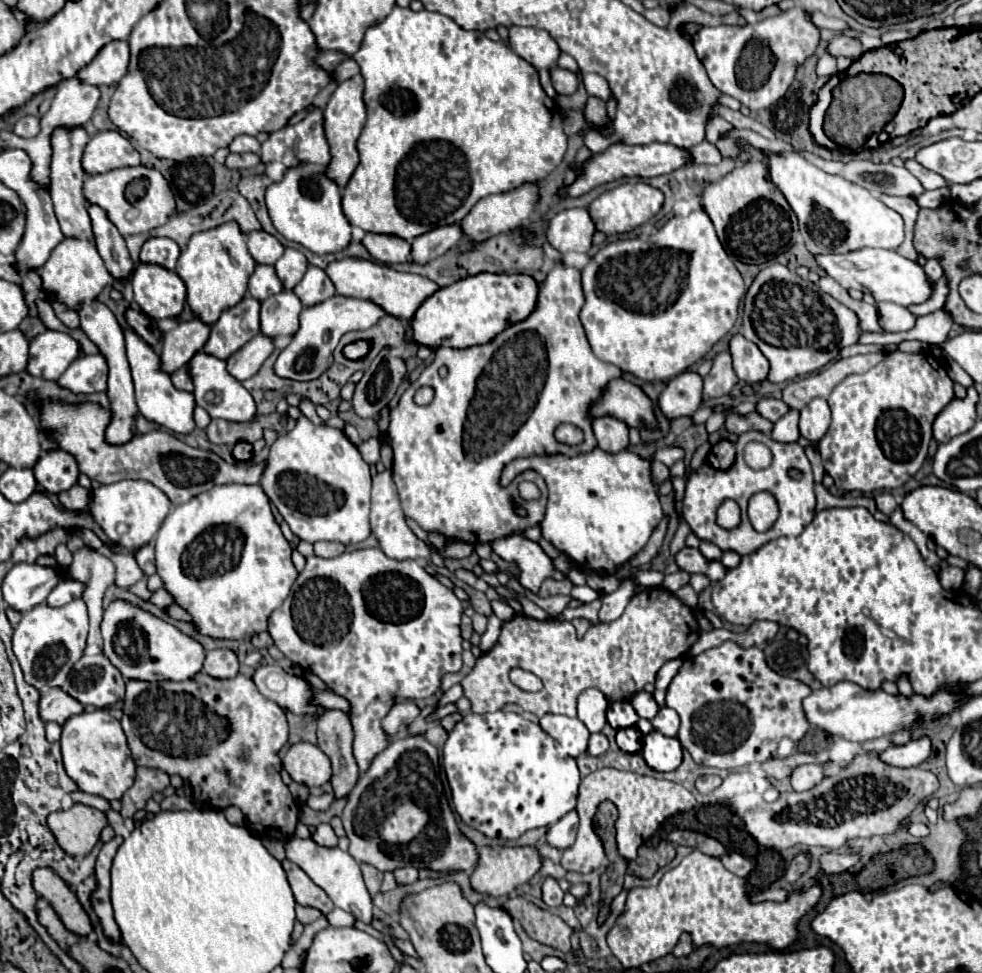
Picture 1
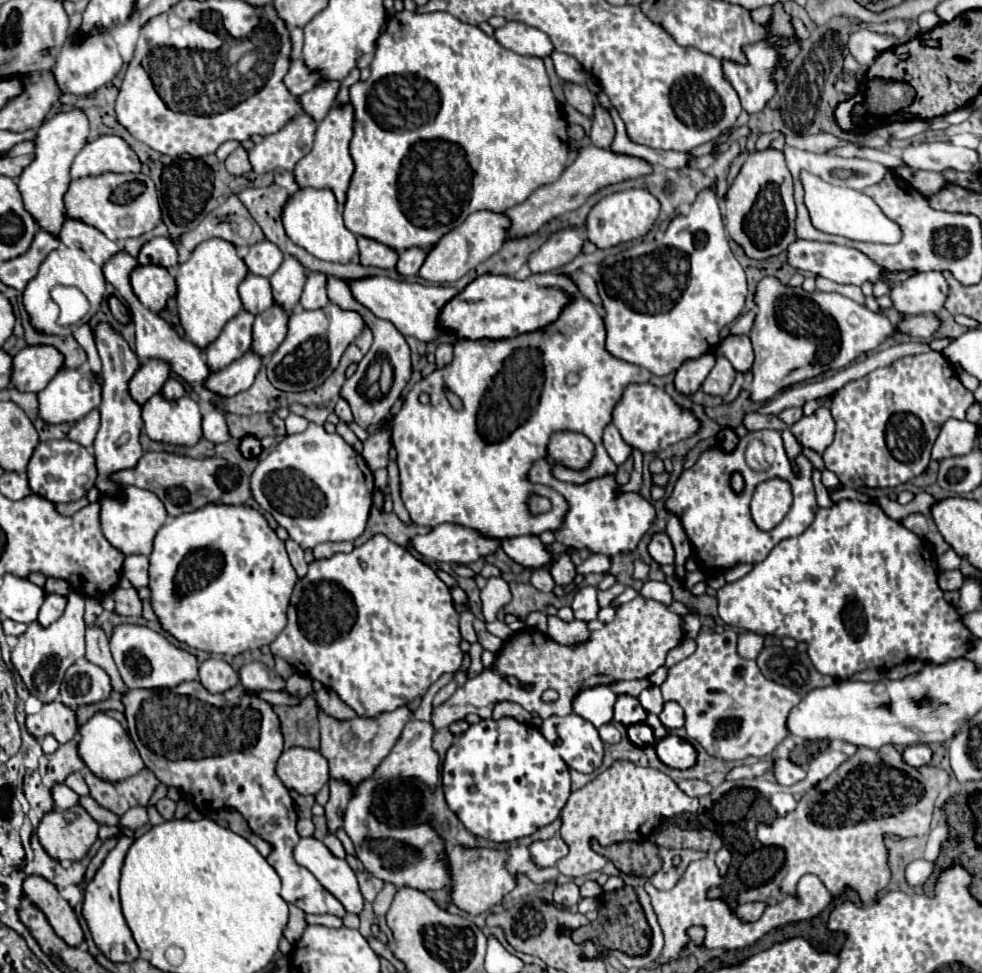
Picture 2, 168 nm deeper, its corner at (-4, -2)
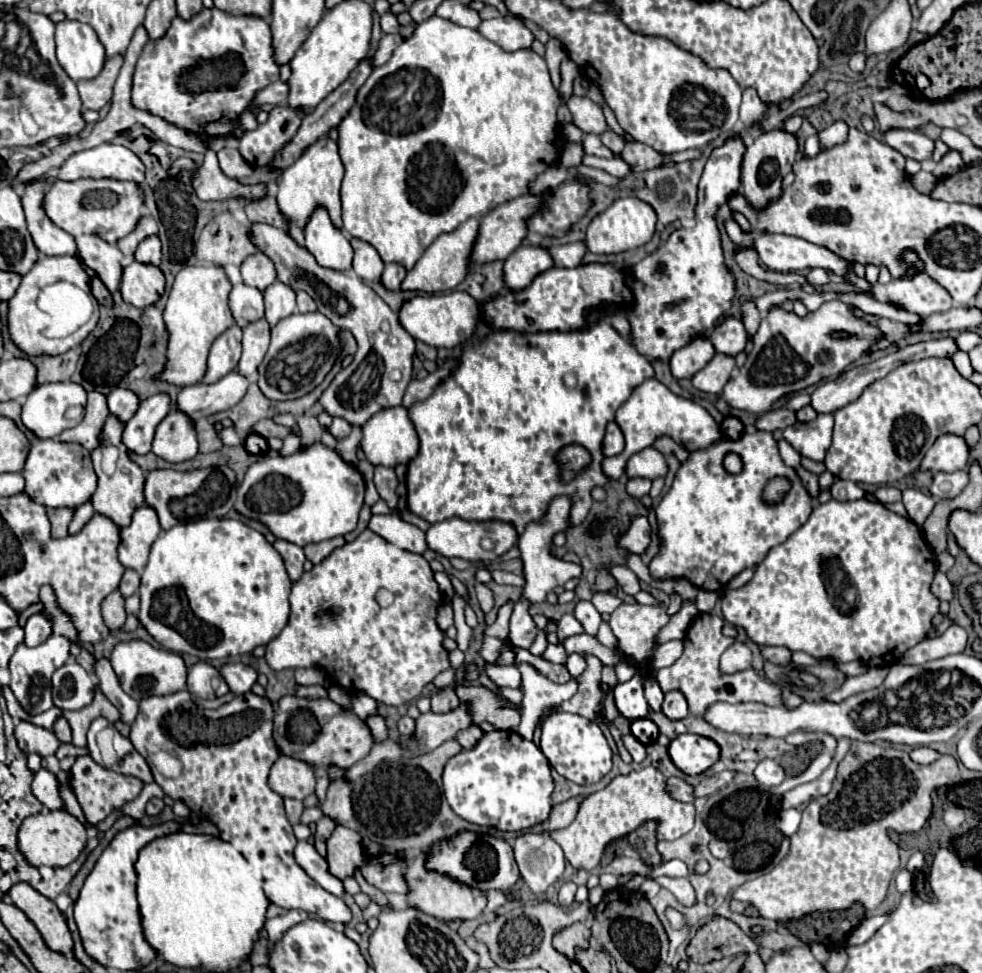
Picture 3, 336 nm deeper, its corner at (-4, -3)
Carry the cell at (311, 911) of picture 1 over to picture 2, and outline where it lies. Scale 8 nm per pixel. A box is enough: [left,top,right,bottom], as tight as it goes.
[283,905,307,943]

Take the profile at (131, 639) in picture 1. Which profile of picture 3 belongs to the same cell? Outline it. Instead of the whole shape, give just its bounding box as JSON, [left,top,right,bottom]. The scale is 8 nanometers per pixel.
[111,640,187,700]

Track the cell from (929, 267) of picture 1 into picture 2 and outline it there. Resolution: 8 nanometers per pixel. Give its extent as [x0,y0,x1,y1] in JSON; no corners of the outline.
[891,271,949,315]

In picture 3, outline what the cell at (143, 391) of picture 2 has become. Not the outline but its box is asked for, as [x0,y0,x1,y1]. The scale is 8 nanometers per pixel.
[107,388,139,422]

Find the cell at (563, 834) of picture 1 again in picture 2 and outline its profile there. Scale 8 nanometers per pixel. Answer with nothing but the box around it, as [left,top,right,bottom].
[529,835,567,867]

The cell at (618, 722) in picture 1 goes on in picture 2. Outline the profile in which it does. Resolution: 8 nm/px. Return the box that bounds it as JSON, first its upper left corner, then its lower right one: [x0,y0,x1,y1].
[615,695,647,725]

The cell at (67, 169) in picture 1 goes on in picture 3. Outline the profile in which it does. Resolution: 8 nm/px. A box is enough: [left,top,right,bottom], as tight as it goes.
[75,234,123,294]

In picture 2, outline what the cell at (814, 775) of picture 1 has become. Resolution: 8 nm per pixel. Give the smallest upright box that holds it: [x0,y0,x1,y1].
[771,759,805,785]

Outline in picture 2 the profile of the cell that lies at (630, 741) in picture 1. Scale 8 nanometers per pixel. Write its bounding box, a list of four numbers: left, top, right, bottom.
[627,723,655,747]

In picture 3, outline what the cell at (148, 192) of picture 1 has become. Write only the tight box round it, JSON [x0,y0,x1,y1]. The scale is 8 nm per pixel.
[45,178,145,242]

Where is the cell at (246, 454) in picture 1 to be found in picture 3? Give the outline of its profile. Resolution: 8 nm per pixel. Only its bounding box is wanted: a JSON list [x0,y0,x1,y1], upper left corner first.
[245,434,269,456]

